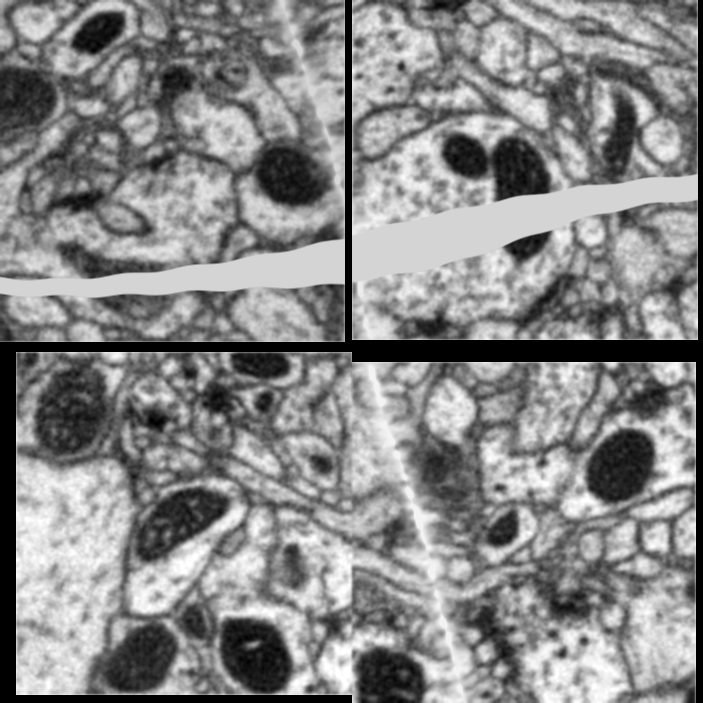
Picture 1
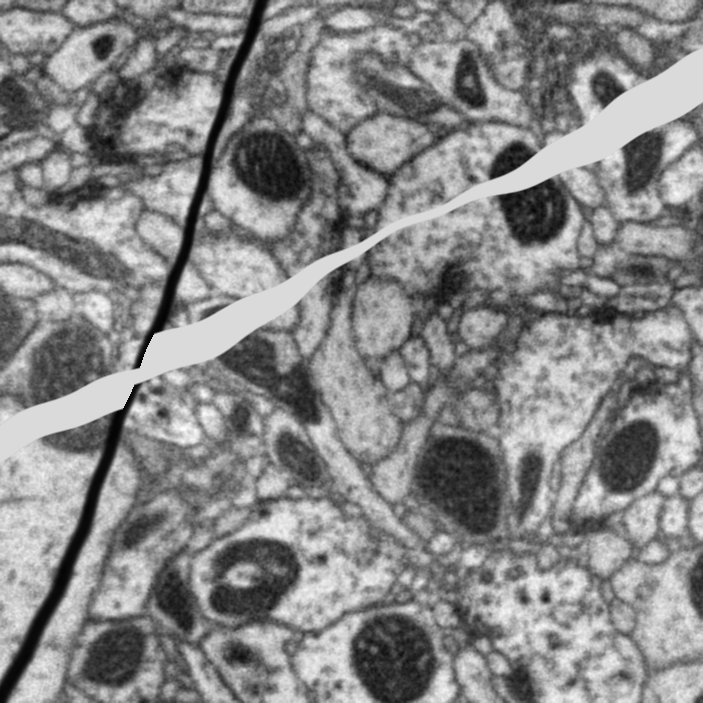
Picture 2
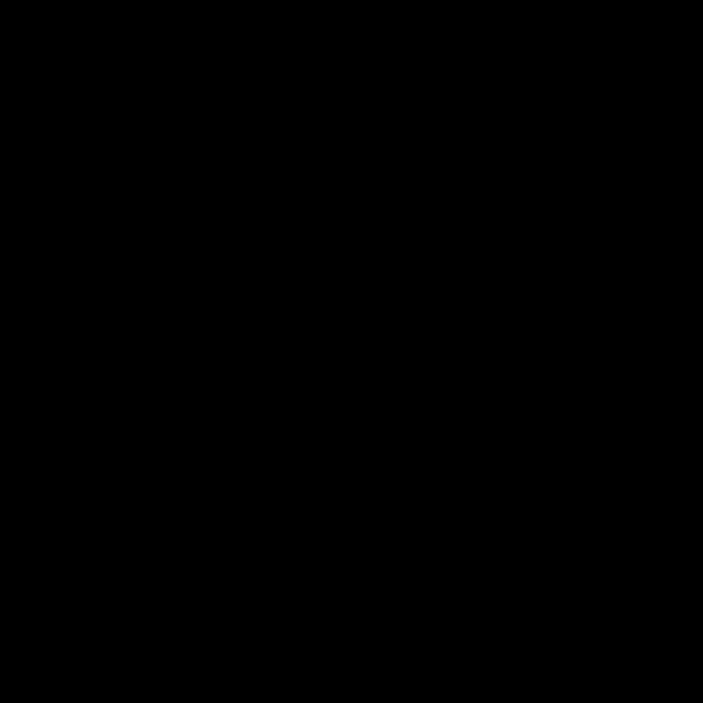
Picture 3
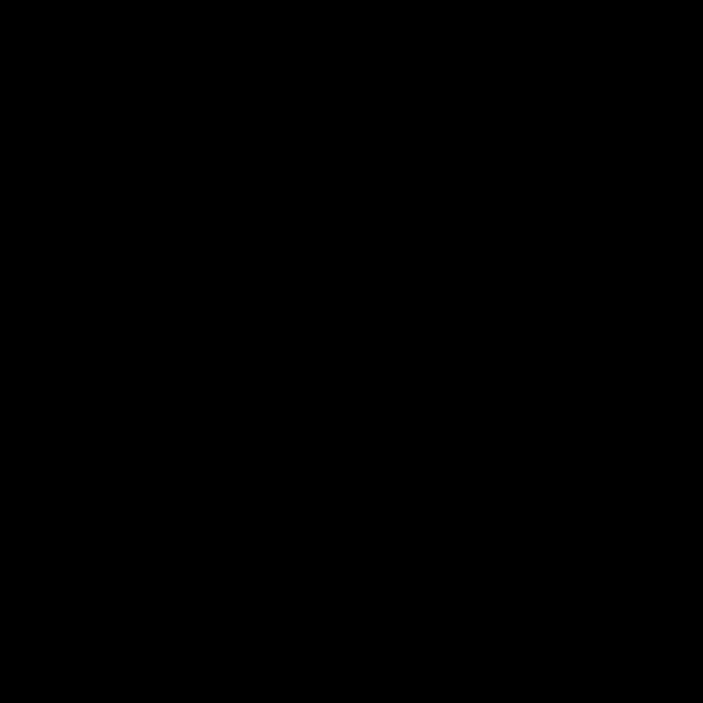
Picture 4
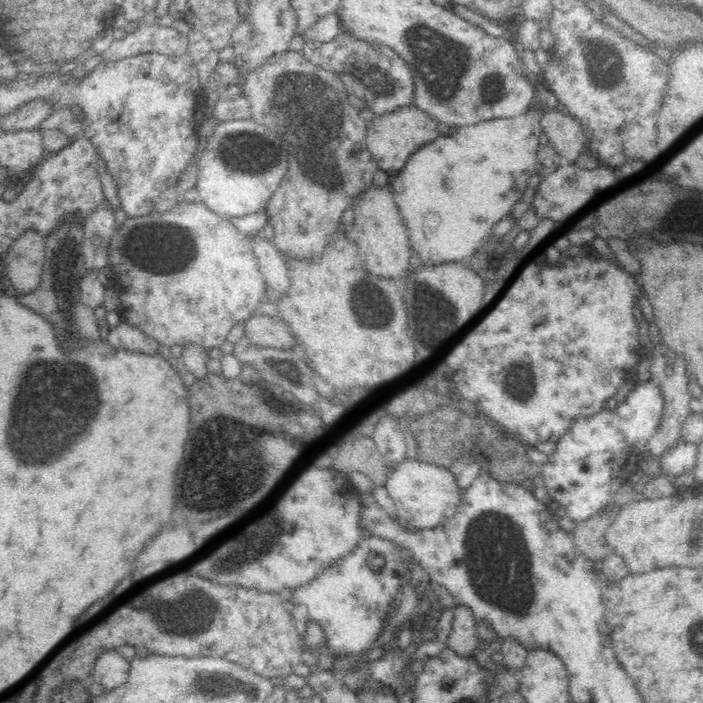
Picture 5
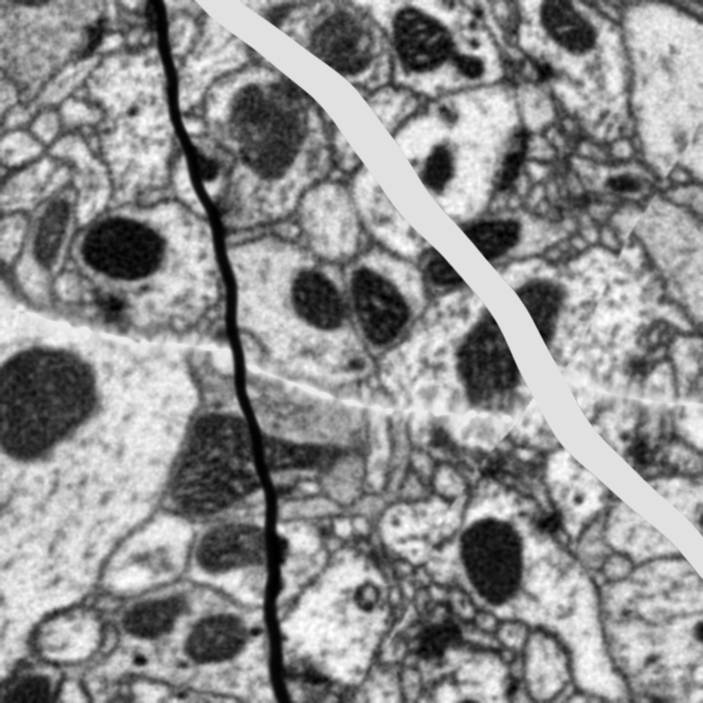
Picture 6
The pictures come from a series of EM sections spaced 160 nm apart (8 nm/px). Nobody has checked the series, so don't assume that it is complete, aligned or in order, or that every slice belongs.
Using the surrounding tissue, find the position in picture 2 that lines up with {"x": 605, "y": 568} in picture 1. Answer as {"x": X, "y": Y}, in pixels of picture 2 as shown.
{"x": 618, "y": 572}

